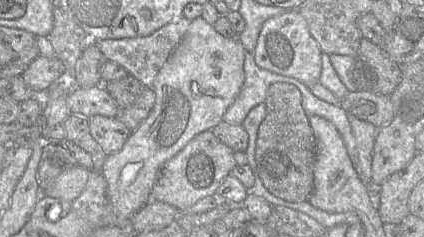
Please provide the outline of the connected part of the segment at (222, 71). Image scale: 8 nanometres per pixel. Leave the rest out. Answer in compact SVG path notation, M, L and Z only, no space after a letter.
M201 16L191 21L190 26L183 36L182 40L180 41L179 45L162 66L153 82L152 89L155 92L155 103L151 112L149 113L147 118L134 131L131 132L122 149L118 152L105 156L104 160L102 161L101 173L103 174L108 185L108 202L118 218L131 218L131 216L135 212L137 212L146 203L148 203L151 200L151 190L154 185L155 179L163 164L171 159L173 156L175 156L179 151L181 151L196 135L207 130L212 130L221 121L223 121L223 116L225 112L240 93L243 83L245 81L244 60L246 52L247 51L238 38L228 39L223 37L215 30L213 25L207 23Z

